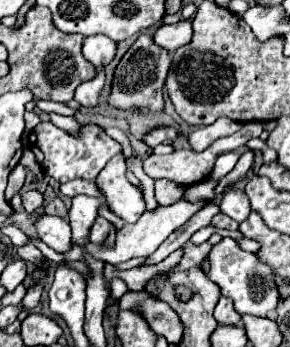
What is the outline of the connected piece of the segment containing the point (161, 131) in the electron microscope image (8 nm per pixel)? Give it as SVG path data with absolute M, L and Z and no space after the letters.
M159 126L159 128L153 128L149 130L145 136L143 136L143 142L149 146L149 148L155 148L163 142L169 142L169 126Z

